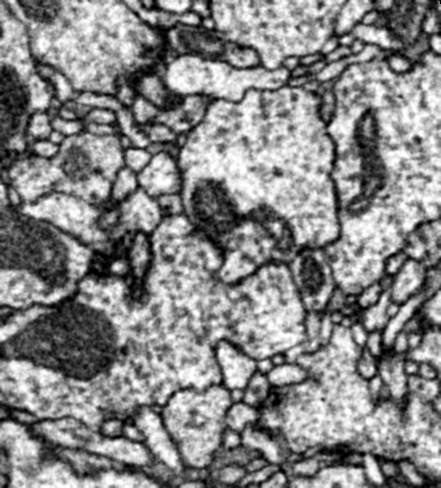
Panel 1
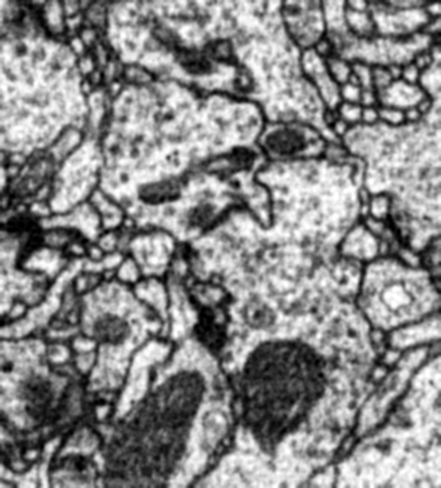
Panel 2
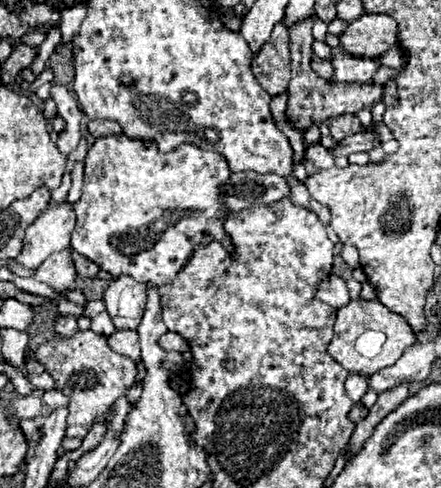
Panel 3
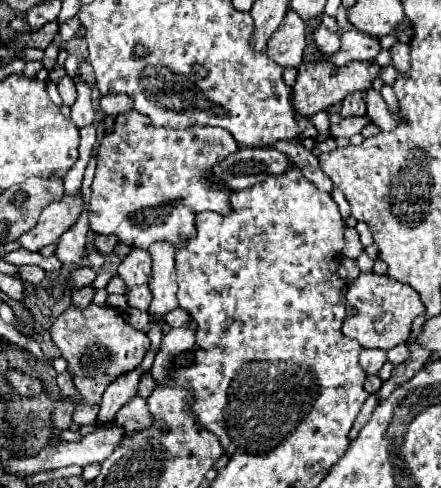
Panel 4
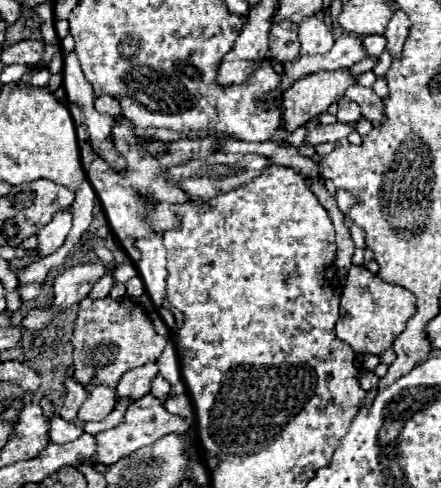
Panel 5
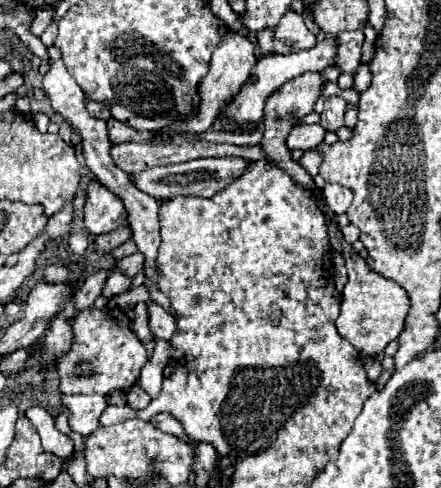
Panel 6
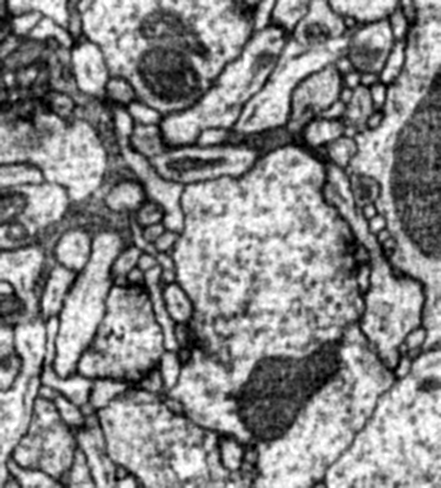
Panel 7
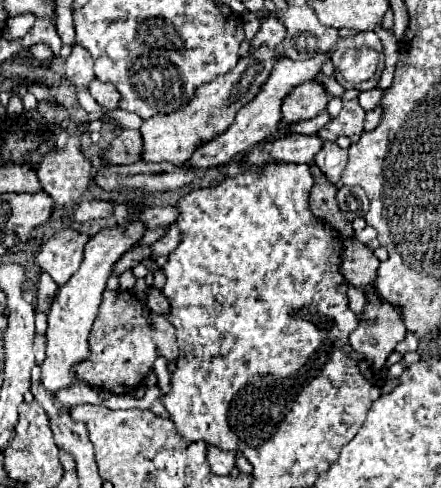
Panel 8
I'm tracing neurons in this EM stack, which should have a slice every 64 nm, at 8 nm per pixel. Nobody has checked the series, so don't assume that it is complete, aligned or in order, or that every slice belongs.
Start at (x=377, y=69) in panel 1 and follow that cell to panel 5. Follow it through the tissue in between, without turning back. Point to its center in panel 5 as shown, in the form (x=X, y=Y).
(x=147, y=37)

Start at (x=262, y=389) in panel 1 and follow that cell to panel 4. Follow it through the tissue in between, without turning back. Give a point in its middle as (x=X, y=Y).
(x=353, y=248)

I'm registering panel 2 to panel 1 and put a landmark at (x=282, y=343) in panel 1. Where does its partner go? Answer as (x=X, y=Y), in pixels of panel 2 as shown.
(x=350, y=192)

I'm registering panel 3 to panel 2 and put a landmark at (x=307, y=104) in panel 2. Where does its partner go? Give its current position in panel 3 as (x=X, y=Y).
(x=276, y=151)

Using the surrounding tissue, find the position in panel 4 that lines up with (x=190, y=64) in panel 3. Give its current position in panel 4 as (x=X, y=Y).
(x=203, y=41)

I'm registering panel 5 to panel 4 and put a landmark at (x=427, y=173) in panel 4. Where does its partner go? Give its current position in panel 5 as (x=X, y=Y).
(x=424, y=174)

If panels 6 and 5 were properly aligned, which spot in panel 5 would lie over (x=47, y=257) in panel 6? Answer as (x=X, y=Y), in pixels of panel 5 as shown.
(x=71, y=240)

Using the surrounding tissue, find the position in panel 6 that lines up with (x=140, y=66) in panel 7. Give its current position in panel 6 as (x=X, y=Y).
(x=111, y=83)

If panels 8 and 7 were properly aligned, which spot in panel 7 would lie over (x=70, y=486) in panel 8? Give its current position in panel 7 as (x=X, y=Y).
(x=84, y=479)

